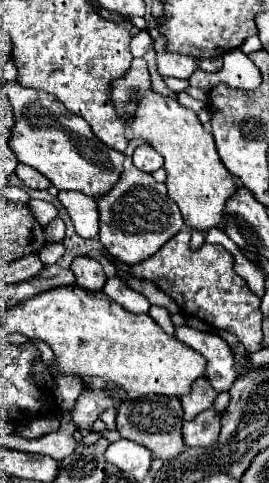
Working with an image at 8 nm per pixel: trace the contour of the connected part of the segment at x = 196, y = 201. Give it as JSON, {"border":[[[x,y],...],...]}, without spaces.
{"border":[[[133,58],[131,68],[121,78],[111,82],[111,102],[119,116],[127,114],[127,104],[131,102],[133,96],[137,100],[135,100],[133,118],[125,120],[125,136],[129,140],[145,138],[165,158],[165,170],[167,170],[165,184],[169,188],[169,196],[179,206],[187,226],[197,228],[201,232],[209,230],[211,226],[221,226],[223,206],[225,200],[235,192],[235,182],[229,170],[225,170],[213,146],[211,132],[203,128],[203,124],[199,122],[193,110],[153,90],[147,64],[143,58]]]}

